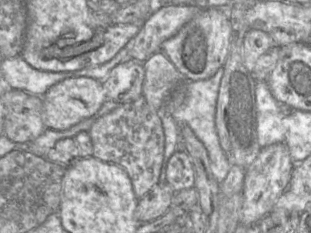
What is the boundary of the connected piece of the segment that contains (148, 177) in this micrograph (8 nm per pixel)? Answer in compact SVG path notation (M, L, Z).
M143 95L134 101L119 104L110 113L98 118L88 133L93 146L92 156L121 166L131 180L137 199L158 183L165 143L161 112L150 107Z

